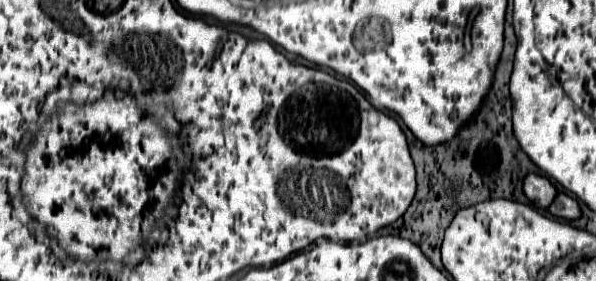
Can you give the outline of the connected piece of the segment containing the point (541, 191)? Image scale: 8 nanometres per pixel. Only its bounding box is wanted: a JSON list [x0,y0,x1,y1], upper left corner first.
[524,173,556,209]

